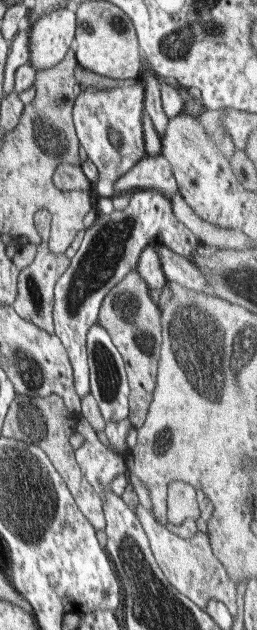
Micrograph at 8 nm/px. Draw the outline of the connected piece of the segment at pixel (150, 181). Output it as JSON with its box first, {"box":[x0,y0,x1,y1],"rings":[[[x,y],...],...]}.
{"box":[114,154,179,198],"rings":[[[161,154],[146,155],[114,185],[115,196],[143,189],[160,189],[169,198],[179,192],[171,164]]]}

